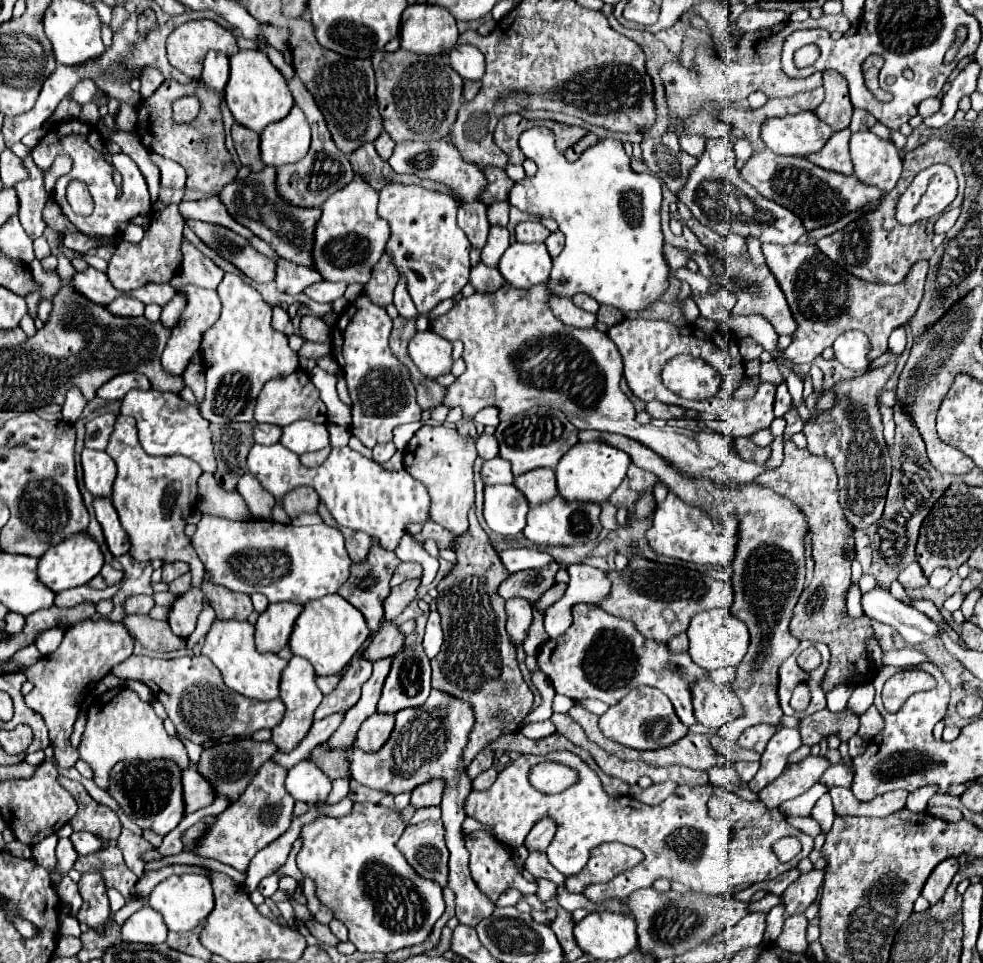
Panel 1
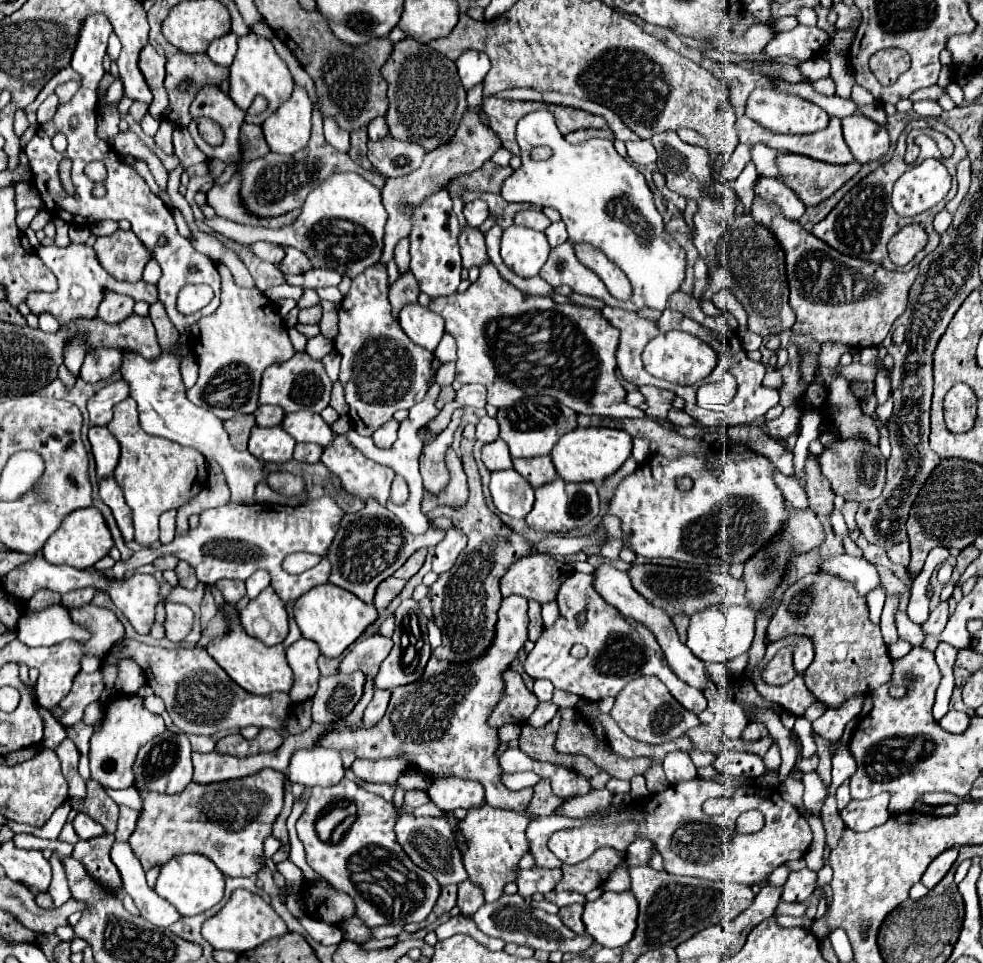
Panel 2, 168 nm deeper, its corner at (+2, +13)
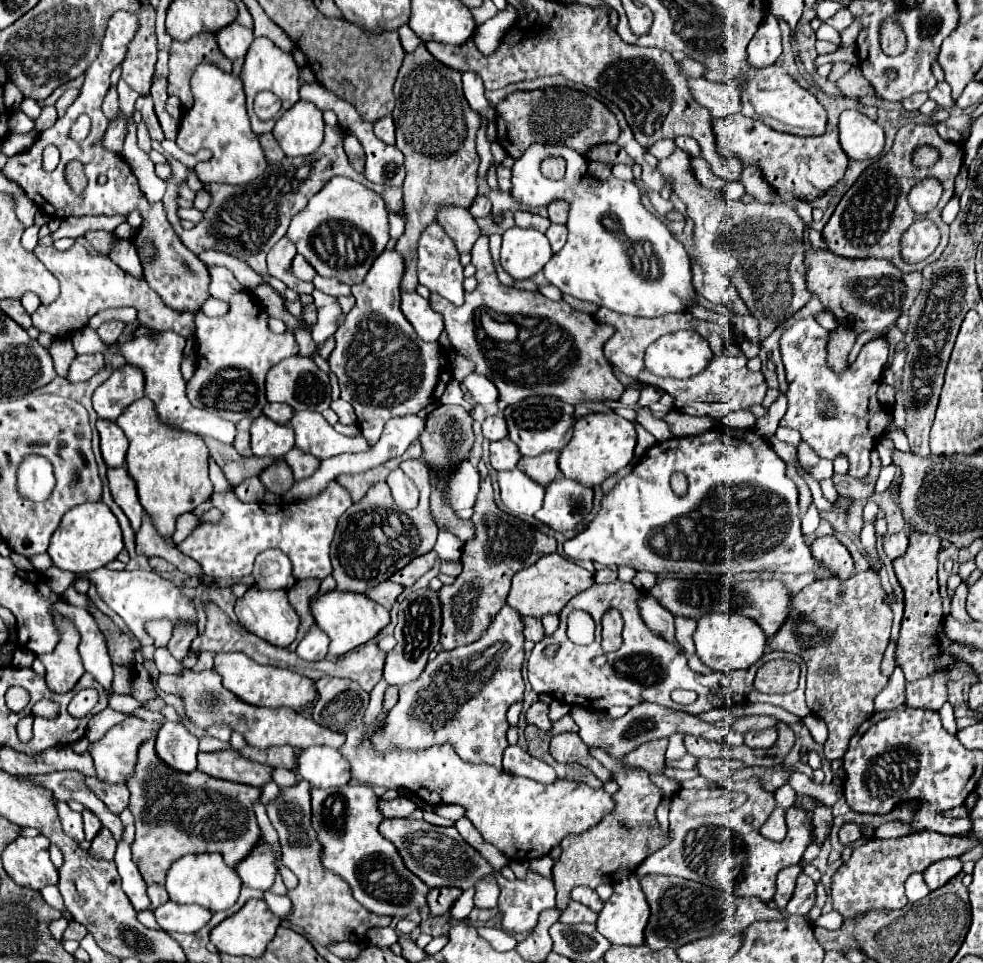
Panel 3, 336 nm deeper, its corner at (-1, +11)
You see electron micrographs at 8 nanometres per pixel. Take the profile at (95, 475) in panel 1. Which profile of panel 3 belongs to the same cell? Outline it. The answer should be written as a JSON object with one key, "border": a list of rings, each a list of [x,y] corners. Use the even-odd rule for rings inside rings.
{"border":[[[98,419],[96,427],[100,433],[100,449],[102,449],[102,457],[104,457],[106,467],[108,469],[122,467],[126,451],[128,451],[126,435],[120,431],[120,427],[114,421]]]}

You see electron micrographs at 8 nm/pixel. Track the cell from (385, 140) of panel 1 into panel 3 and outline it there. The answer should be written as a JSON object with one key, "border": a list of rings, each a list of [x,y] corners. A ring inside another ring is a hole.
{"border":[[[382,117],[380,121],[374,123],[374,133],[378,139],[382,139],[388,145],[394,145],[394,121],[392,117]]]}

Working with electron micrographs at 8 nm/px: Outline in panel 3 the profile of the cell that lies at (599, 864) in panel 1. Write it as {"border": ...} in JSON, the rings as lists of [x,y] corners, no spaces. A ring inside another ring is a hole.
{"border":[[[590,747],[590,755],[598,759],[606,769],[614,773],[616,783],[620,785],[620,791],[614,795],[616,809],[614,815],[608,815],[588,831],[580,835],[568,835],[562,839],[562,857],[554,863],[554,887],[556,887],[556,907],[566,909],[570,903],[570,891],[578,885],[584,887],[598,887],[600,883],[618,883],[632,873],[636,873],[638,865],[664,847],[668,843],[668,837],[662,837],[662,831],[656,821],[656,807],[660,803],[662,791],[654,787],[650,777],[644,769],[628,767],[626,763],[618,761],[610,753],[606,753],[602,747]]]}

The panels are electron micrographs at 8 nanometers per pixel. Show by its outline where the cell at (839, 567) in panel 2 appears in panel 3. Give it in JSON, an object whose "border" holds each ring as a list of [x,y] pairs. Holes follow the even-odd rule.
{"border":[[[716,427],[716,429],[706,431],[702,435],[672,437],[668,441],[654,443],[644,453],[642,461],[634,467],[634,471],[628,473],[624,479],[620,479],[616,483],[616,487],[608,495],[604,495],[602,509],[596,515],[596,519],[586,527],[586,531],[582,531],[574,539],[566,541],[564,553],[570,559],[588,559],[588,561],[596,561],[596,563],[608,565],[608,567],[626,565],[626,567],[632,567],[636,571],[650,571],[650,573],[666,573],[666,571],[676,571],[678,573],[678,571],[682,571],[682,573],[736,575],[736,573],[742,573],[742,571],[780,571],[780,573],[814,573],[816,577],[828,577],[830,575],[828,569],[820,561],[814,559],[812,551],[808,551],[808,545],[802,539],[800,517],[798,517],[798,489],[786,477],[786,463],[774,453],[774,449],[768,445],[768,441],[758,437],[752,429],[730,429],[730,427]],[[674,471],[682,471],[690,481],[690,491],[688,491],[686,497],[678,497],[670,489],[670,475]]]}

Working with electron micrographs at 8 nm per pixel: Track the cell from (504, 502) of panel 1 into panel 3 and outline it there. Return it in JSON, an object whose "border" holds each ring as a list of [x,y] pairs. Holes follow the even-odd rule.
{"border":[[[520,469],[500,471],[498,485],[500,485],[502,503],[512,513],[534,515],[542,507],[544,489],[538,483],[534,483],[528,475],[524,475]]]}

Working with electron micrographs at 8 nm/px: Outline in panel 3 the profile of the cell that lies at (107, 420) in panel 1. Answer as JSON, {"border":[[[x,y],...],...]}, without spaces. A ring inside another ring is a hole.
{"border":[[[124,365],[112,373],[92,395],[92,407],[100,419],[118,419],[118,415],[144,395],[144,379],[136,367]]]}

